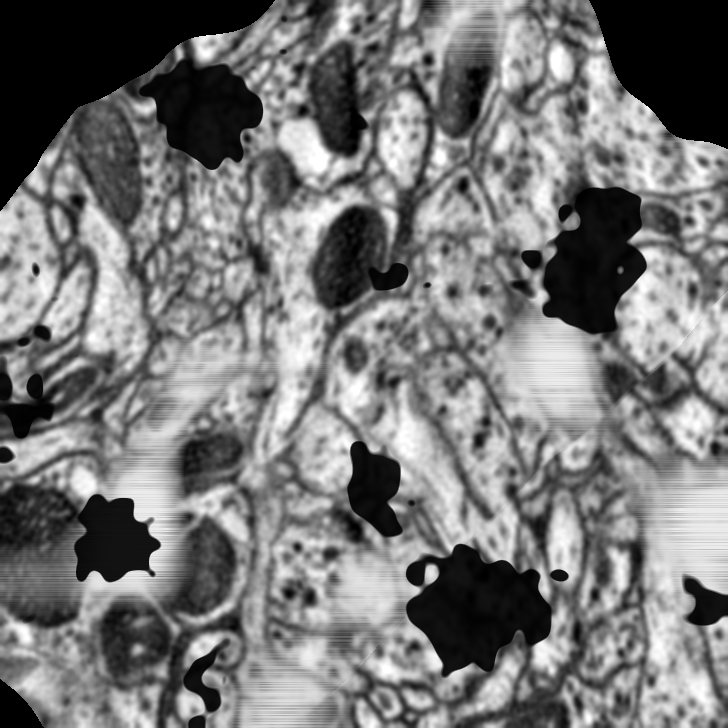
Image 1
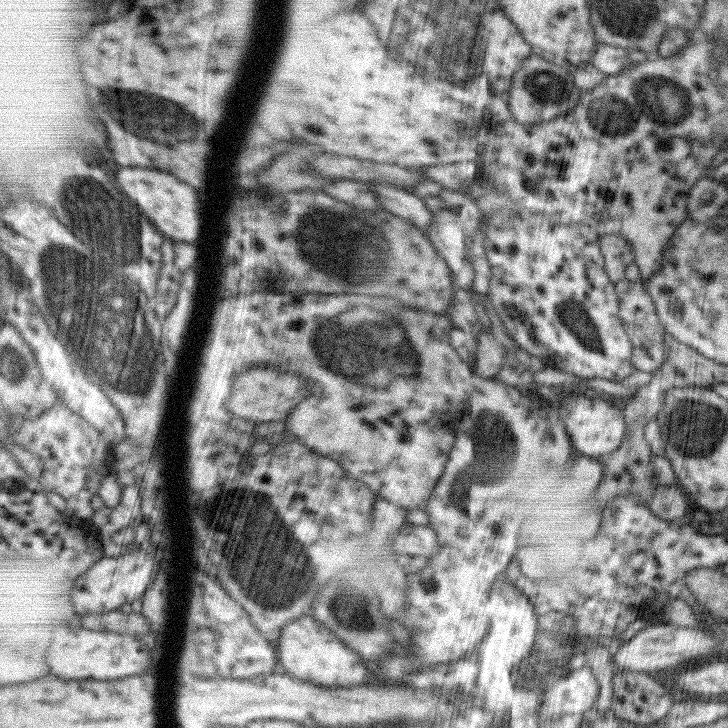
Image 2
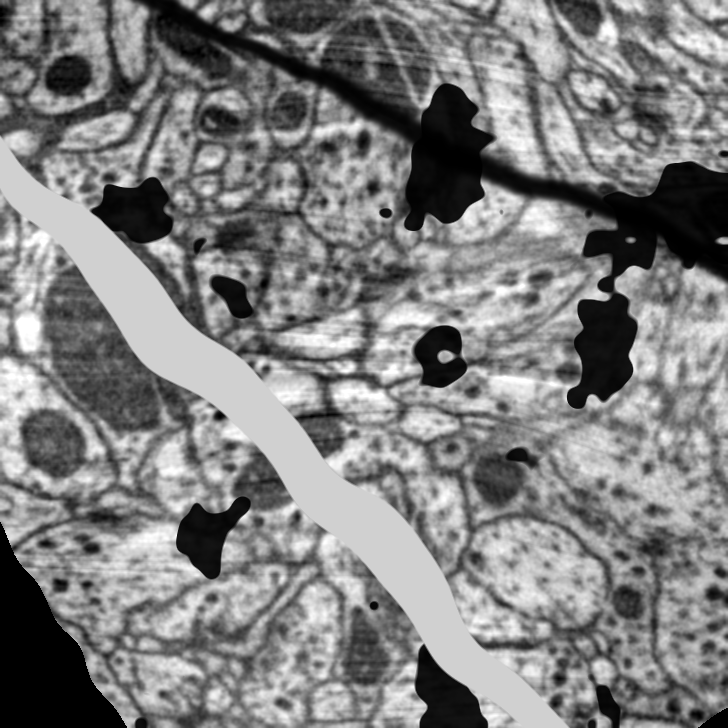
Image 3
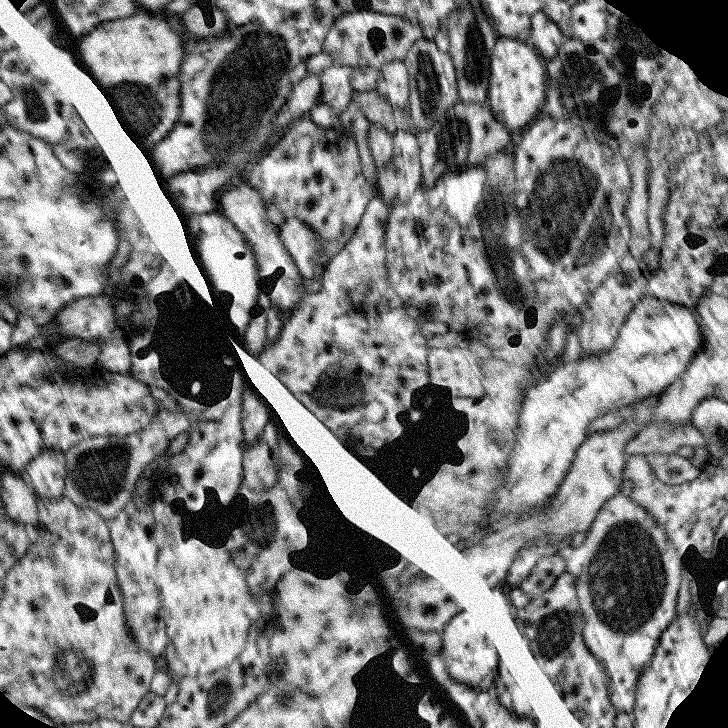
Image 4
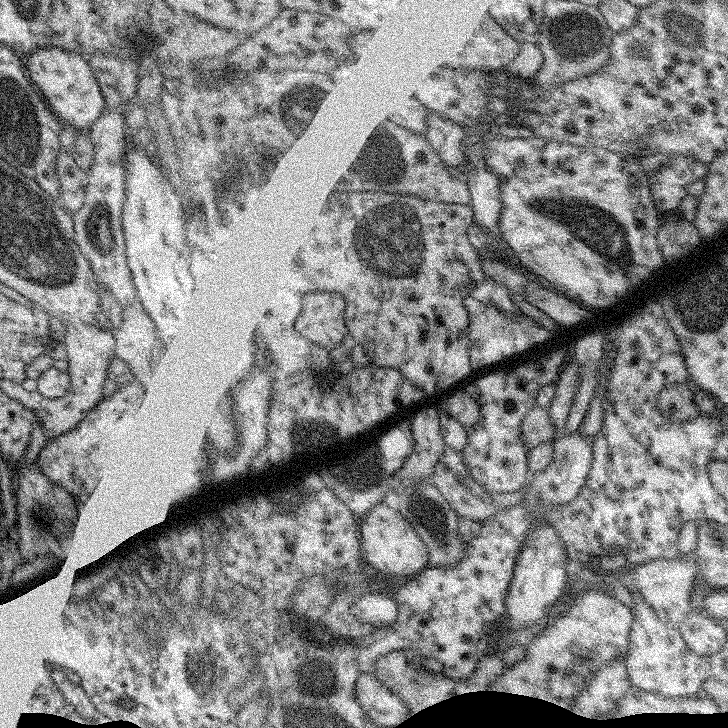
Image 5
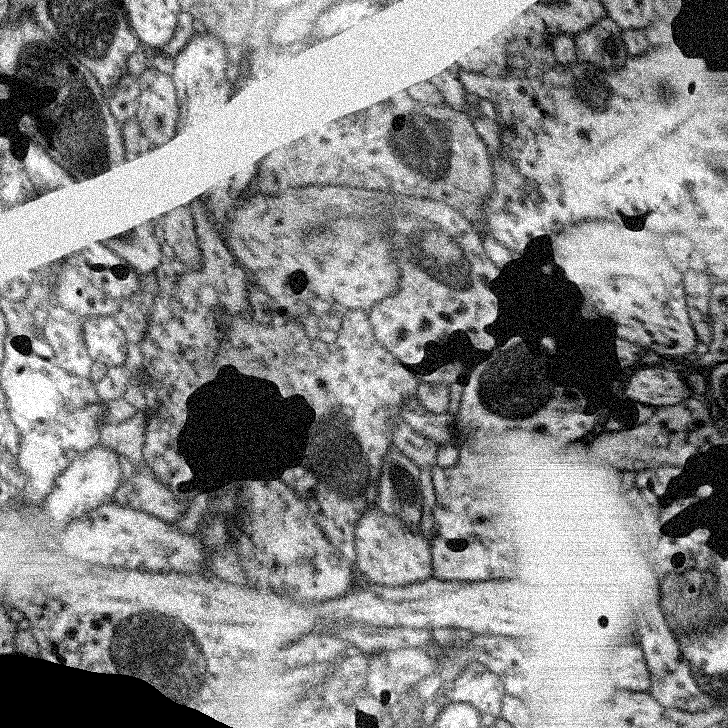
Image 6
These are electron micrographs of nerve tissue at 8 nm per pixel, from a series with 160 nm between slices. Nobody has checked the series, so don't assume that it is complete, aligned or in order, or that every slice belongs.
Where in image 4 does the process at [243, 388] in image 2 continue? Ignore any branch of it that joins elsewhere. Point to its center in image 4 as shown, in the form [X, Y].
[454, 372]

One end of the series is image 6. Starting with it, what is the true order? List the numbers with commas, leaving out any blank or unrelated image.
6, 2, 5, 4, 3, 1

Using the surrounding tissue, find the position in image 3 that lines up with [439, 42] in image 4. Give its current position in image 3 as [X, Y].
[204, 101]

